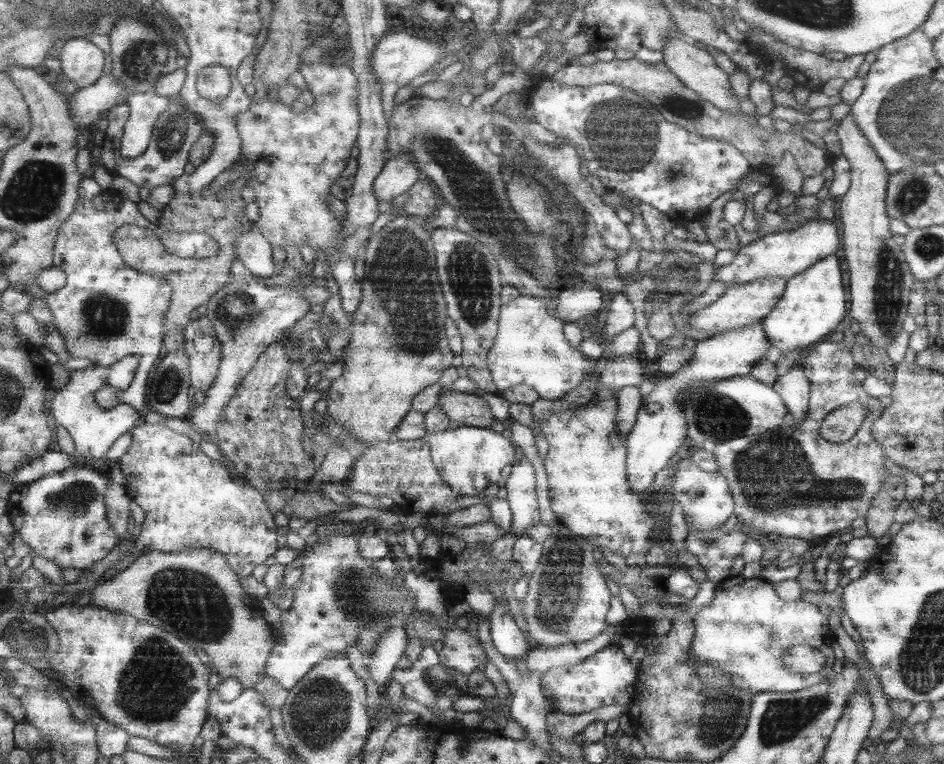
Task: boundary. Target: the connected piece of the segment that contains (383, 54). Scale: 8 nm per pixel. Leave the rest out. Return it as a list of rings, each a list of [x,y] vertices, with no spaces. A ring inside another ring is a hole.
[[[406,32],[388,33],[378,43],[374,55],[374,72],[383,86],[383,101],[389,119],[393,117],[397,107],[393,103],[393,100],[396,100],[396,94],[404,86],[408,86],[414,78],[426,74],[426,71],[440,63],[447,56],[447,52],[446,47],[432,42],[432,39],[422,39]]]

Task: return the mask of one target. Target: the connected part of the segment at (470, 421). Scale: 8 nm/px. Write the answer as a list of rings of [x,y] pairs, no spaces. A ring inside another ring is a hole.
[[[443,390],[439,406],[459,425],[480,428],[498,428],[497,422],[487,402],[477,395]]]

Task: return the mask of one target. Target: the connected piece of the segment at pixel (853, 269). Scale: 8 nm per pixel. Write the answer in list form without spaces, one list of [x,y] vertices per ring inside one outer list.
[[[851,113],[837,122],[834,129],[841,140],[842,155],[851,168],[850,187],[837,199],[842,220],[842,252],[850,271],[850,317],[860,325],[870,345],[886,350],[902,331],[915,279],[889,229],[891,218],[886,212],[885,198],[890,174],[857,128]]]

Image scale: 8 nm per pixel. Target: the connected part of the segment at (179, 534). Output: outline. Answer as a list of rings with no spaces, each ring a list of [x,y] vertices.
[[[166,418],[159,423],[140,423],[133,431],[129,451],[117,461],[127,478],[130,496],[146,512],[135,549],[175,553],[208,548],[224,553],[240,576],[252,576],[256,566],[266,564],[281,550],[278,538],[286,530],[278,526],[265,494],[246,482],[238,484],[224,462],[207,456],[200,443],[194,442],[191,436],[170,429]]]

